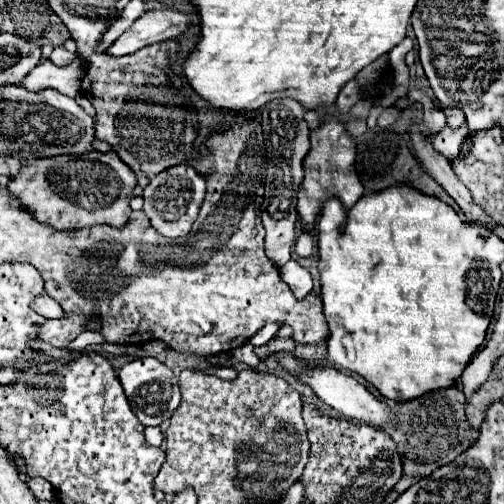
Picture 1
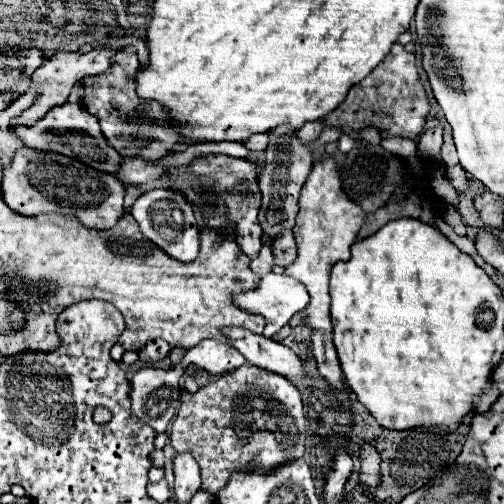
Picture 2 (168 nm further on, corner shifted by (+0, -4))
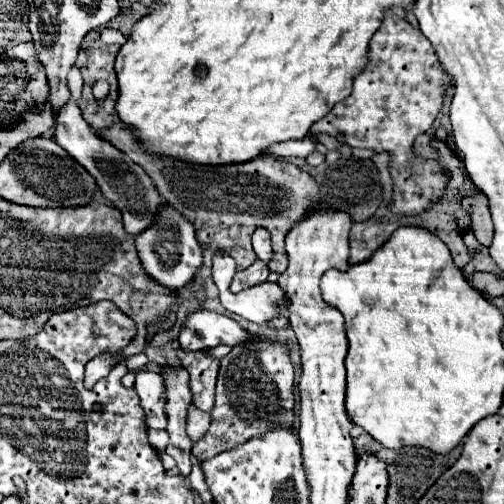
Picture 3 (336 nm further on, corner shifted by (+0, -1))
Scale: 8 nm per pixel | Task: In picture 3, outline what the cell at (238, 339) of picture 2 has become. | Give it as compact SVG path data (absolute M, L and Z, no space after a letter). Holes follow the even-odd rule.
M199 309L187 317L179 333L179 345L183 351L197 351L215 345L239 345L251 339L237 321L219 315L215 311Z

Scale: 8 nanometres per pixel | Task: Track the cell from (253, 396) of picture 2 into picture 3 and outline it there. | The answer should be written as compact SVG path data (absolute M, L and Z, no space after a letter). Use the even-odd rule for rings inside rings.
M255 335L251 341L235 345L221 359L215 405L211 409L211 427L199 441L195 441L193 457L201 463L217 453L235 449L269 429L293 429L293 409L293 365L289 361L287 345L271 343Z

